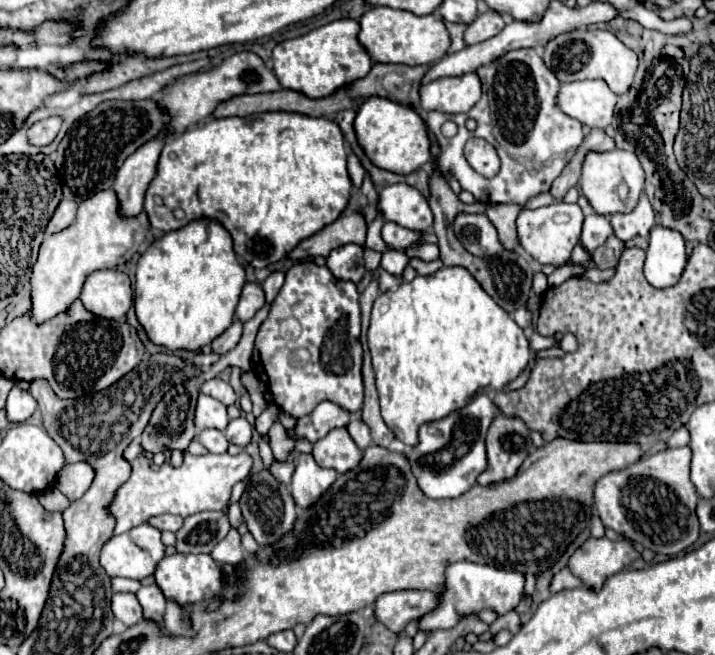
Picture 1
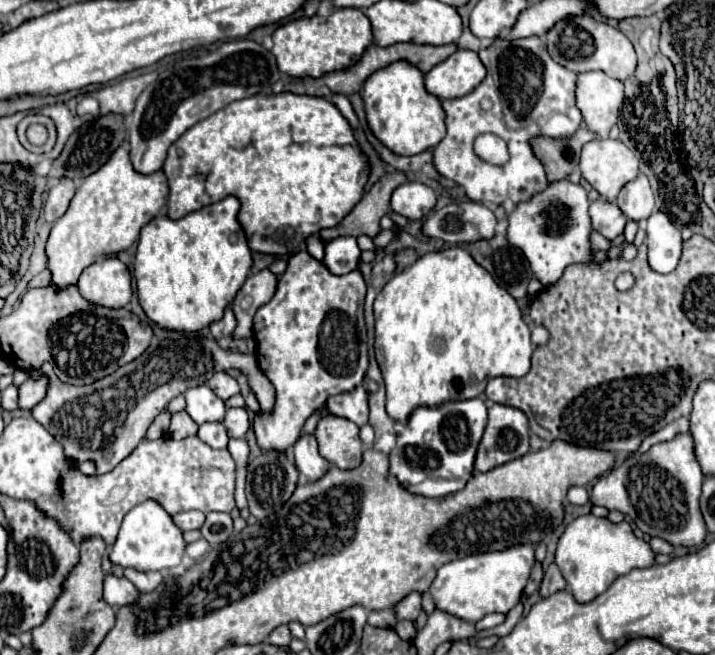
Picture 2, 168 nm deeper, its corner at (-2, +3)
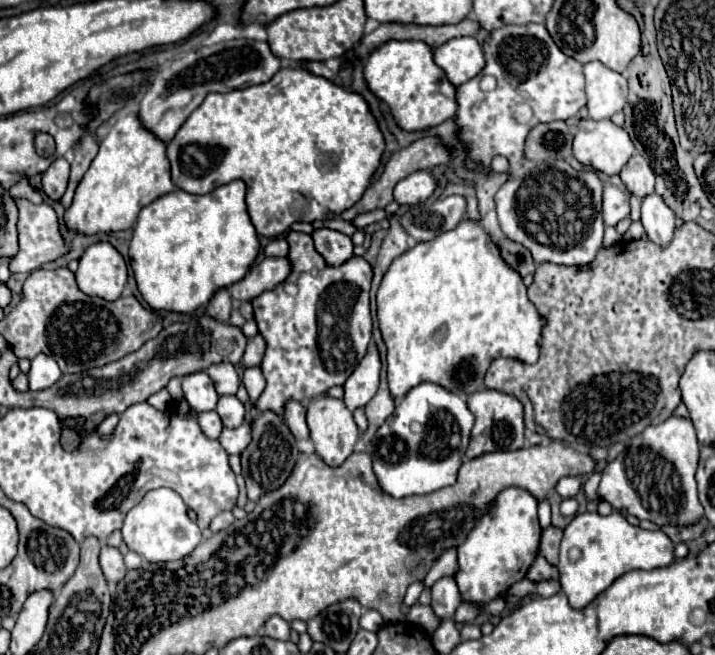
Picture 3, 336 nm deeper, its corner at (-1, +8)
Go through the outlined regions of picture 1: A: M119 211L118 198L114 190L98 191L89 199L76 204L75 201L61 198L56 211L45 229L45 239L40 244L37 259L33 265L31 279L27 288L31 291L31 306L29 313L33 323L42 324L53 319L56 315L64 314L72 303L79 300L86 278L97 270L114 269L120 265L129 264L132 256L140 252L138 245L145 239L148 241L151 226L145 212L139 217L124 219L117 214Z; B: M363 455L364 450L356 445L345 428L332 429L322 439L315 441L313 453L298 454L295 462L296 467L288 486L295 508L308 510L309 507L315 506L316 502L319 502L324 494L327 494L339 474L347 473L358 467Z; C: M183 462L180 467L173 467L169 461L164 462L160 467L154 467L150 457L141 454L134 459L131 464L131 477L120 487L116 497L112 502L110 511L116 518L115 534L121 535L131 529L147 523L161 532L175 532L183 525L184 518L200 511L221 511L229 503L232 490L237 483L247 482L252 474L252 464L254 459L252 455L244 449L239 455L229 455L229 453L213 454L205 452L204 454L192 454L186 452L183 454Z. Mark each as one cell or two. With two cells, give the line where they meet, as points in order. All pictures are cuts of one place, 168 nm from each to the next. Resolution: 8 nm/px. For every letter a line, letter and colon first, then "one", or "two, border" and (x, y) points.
A: two, border (79, 204), (76, 209), (75, 219), (69, 226), (58, 232), (46, 235)
B: two, border (311, 453), (313, 458), (322, 467), (332, 468), (339, 473)
C: two, border (183, 518), (179, 514), (163, 512), (153, 514), (144, 521)

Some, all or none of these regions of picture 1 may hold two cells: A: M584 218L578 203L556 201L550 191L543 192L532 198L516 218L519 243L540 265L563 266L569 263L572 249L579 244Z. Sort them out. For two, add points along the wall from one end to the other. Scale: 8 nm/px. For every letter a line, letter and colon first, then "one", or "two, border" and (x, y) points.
A: two, border (557, 201), (536, 208), (528, 206)

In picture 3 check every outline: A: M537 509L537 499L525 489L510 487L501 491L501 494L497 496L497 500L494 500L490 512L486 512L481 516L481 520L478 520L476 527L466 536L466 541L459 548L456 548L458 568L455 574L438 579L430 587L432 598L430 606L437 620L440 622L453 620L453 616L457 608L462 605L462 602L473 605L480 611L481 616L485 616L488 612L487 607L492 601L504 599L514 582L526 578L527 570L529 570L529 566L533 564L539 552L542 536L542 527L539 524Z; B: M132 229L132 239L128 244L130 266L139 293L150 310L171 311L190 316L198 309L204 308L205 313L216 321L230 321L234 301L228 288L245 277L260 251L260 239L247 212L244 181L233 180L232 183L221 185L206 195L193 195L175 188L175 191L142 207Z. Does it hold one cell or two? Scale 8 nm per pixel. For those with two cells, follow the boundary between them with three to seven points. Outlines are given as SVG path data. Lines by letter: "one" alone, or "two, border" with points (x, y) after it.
A: two, border (452, 575), (457, 589), (461, 602)
B: two, border (227, 288), (219, 288), (205, 304), (205, 307)

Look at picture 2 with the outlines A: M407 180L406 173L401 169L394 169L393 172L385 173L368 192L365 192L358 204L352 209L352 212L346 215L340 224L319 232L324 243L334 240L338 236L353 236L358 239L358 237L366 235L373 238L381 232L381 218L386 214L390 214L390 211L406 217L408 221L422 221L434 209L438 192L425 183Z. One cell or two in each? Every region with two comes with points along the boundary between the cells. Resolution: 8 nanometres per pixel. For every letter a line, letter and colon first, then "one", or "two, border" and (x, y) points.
A: two, border (406, 182), (399, 185), (391, 194), (391, 210)

